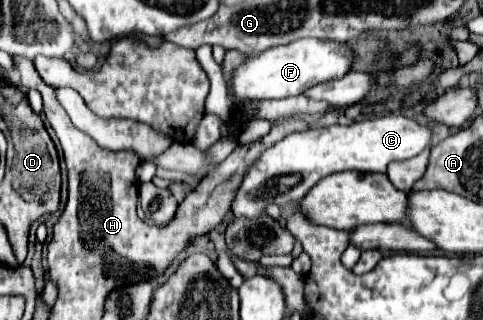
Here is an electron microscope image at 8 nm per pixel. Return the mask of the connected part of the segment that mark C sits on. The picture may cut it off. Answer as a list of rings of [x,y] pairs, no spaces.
[[[383,115],[383,117],[355,121],[351,125],[331,125],[325,129],[307,129],[307,131],[291,133],[285,139],[281,139],[279,143],[275,143],[273,147],[269,147],[261,155],[261,159],[247,171],[247,175],[237,191],[237,197],[231,203],[231,211],[235,217],[257,217],[257,215],[265,213],[267,203],[285,205],[285,203],[293,203],[295,199],[303,199],[317,181],[321,181],[323,177],[331,175],[331,173],[341,173],[341,171],[349,171],[349,169],[387,173],[389,163],[405,161],[405,159],[419,155],[421,151],[431,147],[431,139],[433,139],[433,131],[429,125],[421,125],[415,119],[409,119],[405,115]]]

